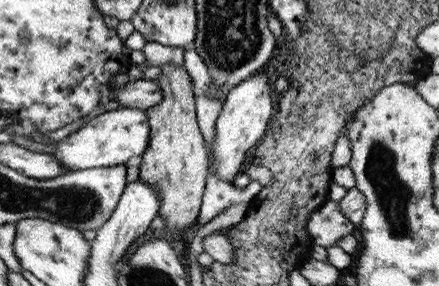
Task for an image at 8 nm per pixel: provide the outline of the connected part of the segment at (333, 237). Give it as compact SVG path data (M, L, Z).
M329 198L307 218L307 233L313 244L318 246L336 245L342 236L351 234L354 228L356 225L340 212L337 201Z

